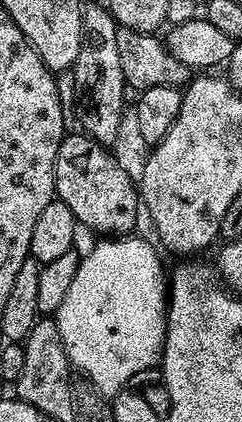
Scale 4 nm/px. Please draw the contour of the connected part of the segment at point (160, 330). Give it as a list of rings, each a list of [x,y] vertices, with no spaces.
[[[106,237],[91,249],[87,255],[83,254],[78,261],[76,269],[76,278],[72,281],[72,285],[68,288],[68,293],[64,297],[64,301],[60,304],[56,316],[56,322],[60,329],[60,337],[64,341],[64,349],[70,358],[71,368],[75,372],[85,375],[88,381],[92,381],[92,385],[96,385],[96,389],[101,395],[113,397],[127,386],[137,377],[141,371],[146,371],[150,366],[157,364],[162,357],[162,346],[166,340],[166,304],[168,302],[168,271],[162,268],[162,259],[154,252],[155,244],[149,243],[146,239],[134,239],[135,237]]]

